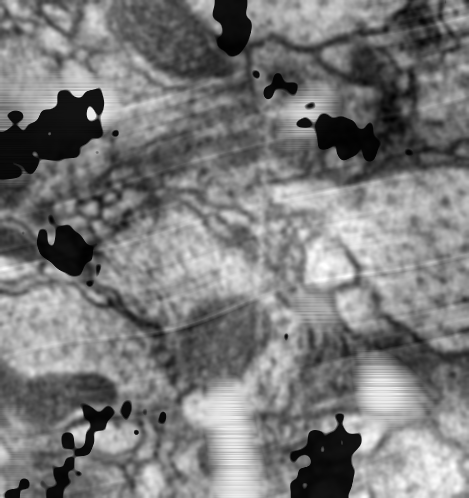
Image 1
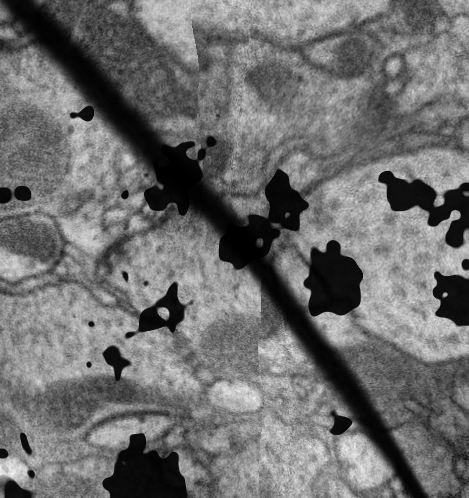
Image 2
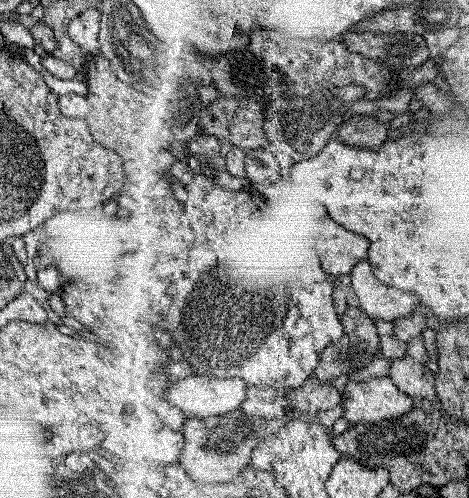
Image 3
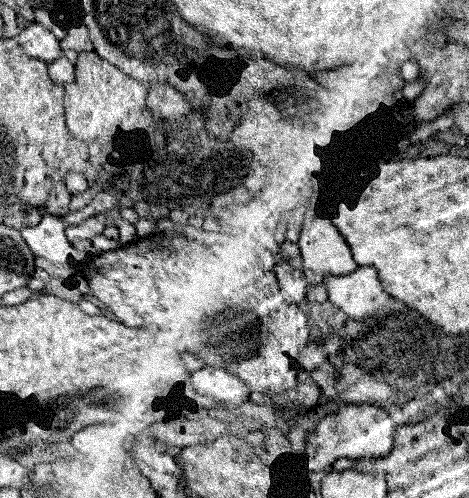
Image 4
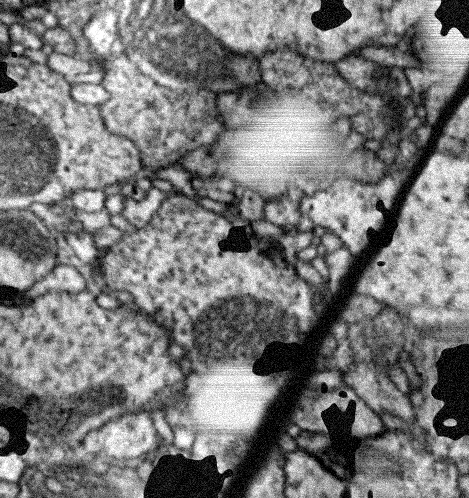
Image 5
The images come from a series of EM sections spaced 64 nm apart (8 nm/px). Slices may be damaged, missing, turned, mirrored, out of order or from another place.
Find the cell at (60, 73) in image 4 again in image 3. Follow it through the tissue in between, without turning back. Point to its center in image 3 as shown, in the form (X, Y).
(77, 107)

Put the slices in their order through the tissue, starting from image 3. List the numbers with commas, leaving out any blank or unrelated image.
3, 5, 1, 2, 4

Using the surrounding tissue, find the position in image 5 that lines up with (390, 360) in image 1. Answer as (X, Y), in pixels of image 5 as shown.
(371, 338)

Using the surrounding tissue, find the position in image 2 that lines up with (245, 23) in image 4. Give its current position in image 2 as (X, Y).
(239, 5)

